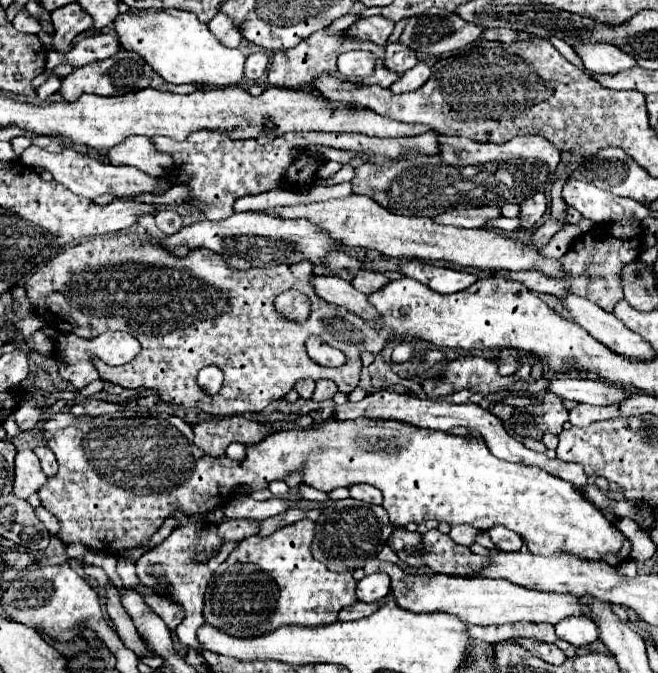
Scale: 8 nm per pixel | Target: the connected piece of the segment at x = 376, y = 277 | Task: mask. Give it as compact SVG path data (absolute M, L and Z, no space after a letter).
M359 271L357 277L351 281L351 285L355 285L355 289L359 289L365 295L371 295L373 291L383 289L389 283L389 279L383 273L375 273L375 271Z

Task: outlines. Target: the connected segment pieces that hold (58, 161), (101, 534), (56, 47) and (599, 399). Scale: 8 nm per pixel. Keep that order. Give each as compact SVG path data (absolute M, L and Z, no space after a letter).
M27 147L21 153L21 161L27 167L41 167L45 171L49 171L53 175L55 181L59 181L61 185L65 185L67 189L71 189L77 195L83 195L87 199L95 199L103 193L111 193L115 197L125 197L125 195L135 195L135 193L145 193L155 189L155 177L147 177L143 171L135 169L135 167L115 167L109 163L103 163L99 159L93 159L89 155L83 155L75 149L63 149L61 153L51 153L43 147Z
M71 413L49 415L43 421L43 431L49 449L55 453L59 471L39 489L41 505L59 519L61 529L57 537L61 543L81 543L91 551L117 555L121 549L137 547L147 541L161 523L179 507L187 515L207 513L221 503L215 499L229 495L235 485L249 485L265 489L271 481L283 479L291 471L303 471L303 483L333 491L335 487L349 487L353 483L375 485L383 493L383 507L391 523L407 525L425 519L447 521L451 525L469 523L481 531L493 525L505 525L517 531L533 553L555 553L559 549L587 559L601 559L603 553L615 553L623 543L623 533L611 525L595 505L583 499L575 487L539 467L503 461L487 449L481 437L455 437L443 431L417 429L399 421L329 421L311 429L285 429L259 445L247 447L243 463L229 457L209 457L193 443L191 425L169 413L135 413L119 417L75 417Z
M69 3L65 7L59 7L51 13L51 21L55 27L53 33L53 51L67 51L71 41L93 27L93 17L81 9L79 3Z
M557 377L547 385L549 393L559 395L561 399L569 399L575 403L591 403L591 405L611 405L621 401L629 389L609 385L605 381L577 379L577 377Z

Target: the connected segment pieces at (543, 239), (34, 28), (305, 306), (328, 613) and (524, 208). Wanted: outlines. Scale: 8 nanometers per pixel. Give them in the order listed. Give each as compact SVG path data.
M549 219L547 223L543 223L535 233L533 233L533 243L535 245L539 245L539 247L543 247L543 245L547 245L549 243L549 239L557 233L557 231L561 231L563 227L565 227L567 223L563 223L563 221L557 221L557 219Z
M24 8L18 12L13 21L15 29L19 29L19 32L24 33L39 33L41 31L40 23L28 13Z
M287 289L275 299L275 309L289 321L305 323L311 315L311 301L297 289Z
M309 519L291 523L279 531L275 531L269 537L247 537L243 539L237 549L227 557L225 563L219 565L219 569L213 573L213 579L207 585L205 593L205 623L211 627L229 633L231 637L261 637L265 633L275 631L281 625L303 625L303 627L315 627L315 625L331 625L337 621L337 613L353 605L357 601L355 595L355 579L349 571L335 573L329 571L325 565L321 565L313 553L311 543L315 537L315 523Z
M535 193L533 197L529 197L527 201L521 203L521 229L529 229L531 225L535 225L543 213L547 209L547 201L545 201L545 195L543 193Z

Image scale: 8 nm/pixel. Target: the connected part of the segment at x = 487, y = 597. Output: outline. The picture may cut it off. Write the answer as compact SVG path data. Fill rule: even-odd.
M381 563L381 571L391 577L391 589L397 599L397 605L413 613L451 613L463 617L463 621L471 625L503 625L515 621L557 625L561 619L585 615L581 599L573 593L543 593L503 579L491 581L473 577L449 577L441 573L409 575L393 563Z

